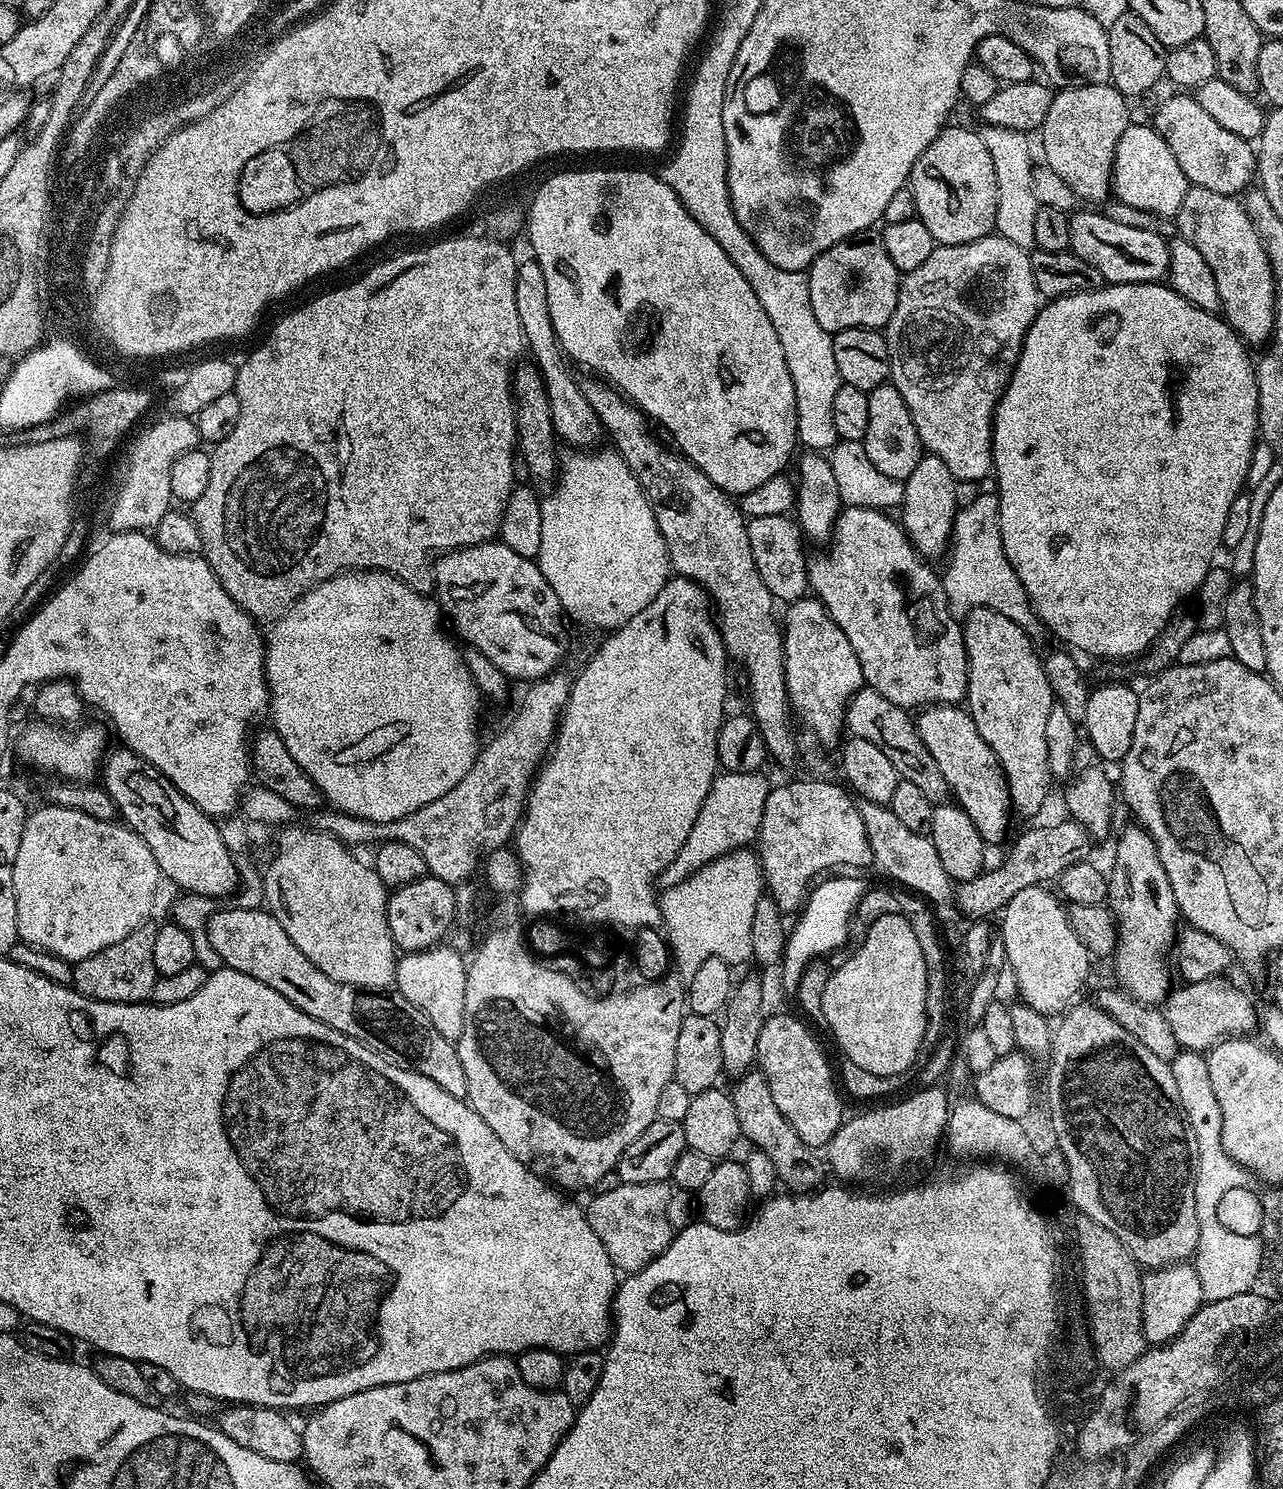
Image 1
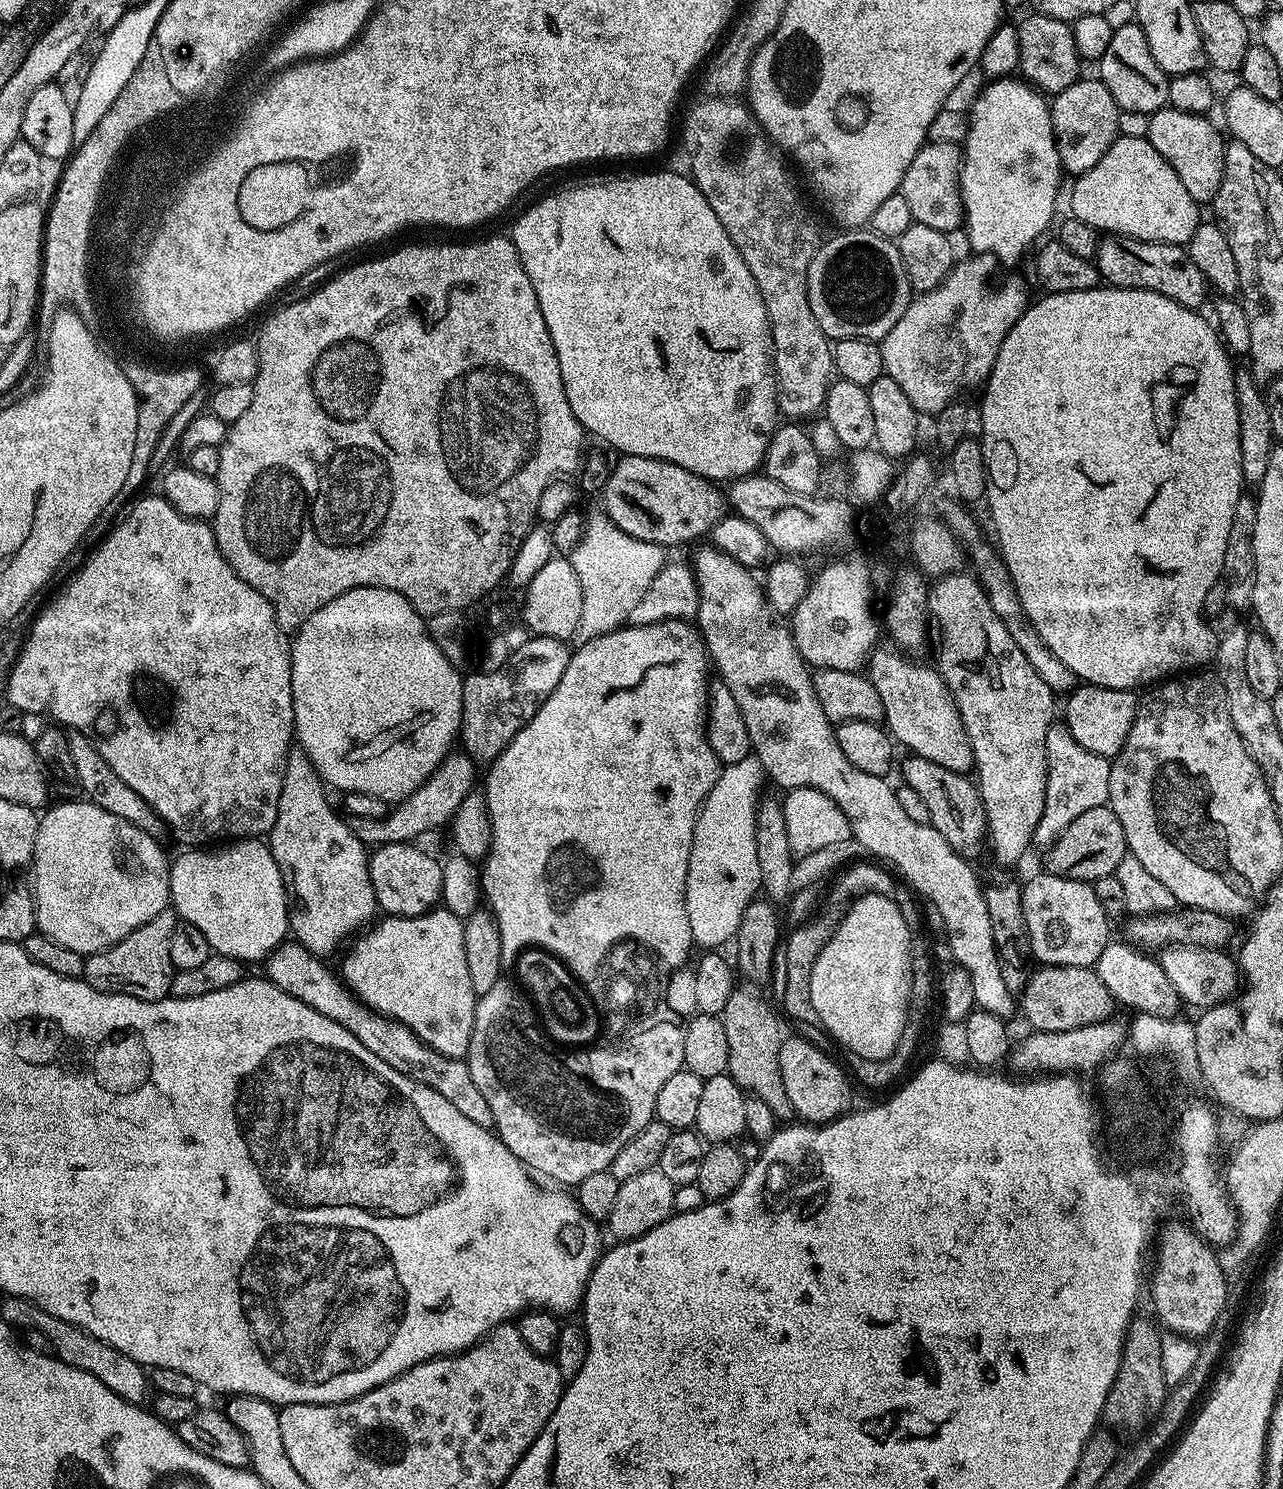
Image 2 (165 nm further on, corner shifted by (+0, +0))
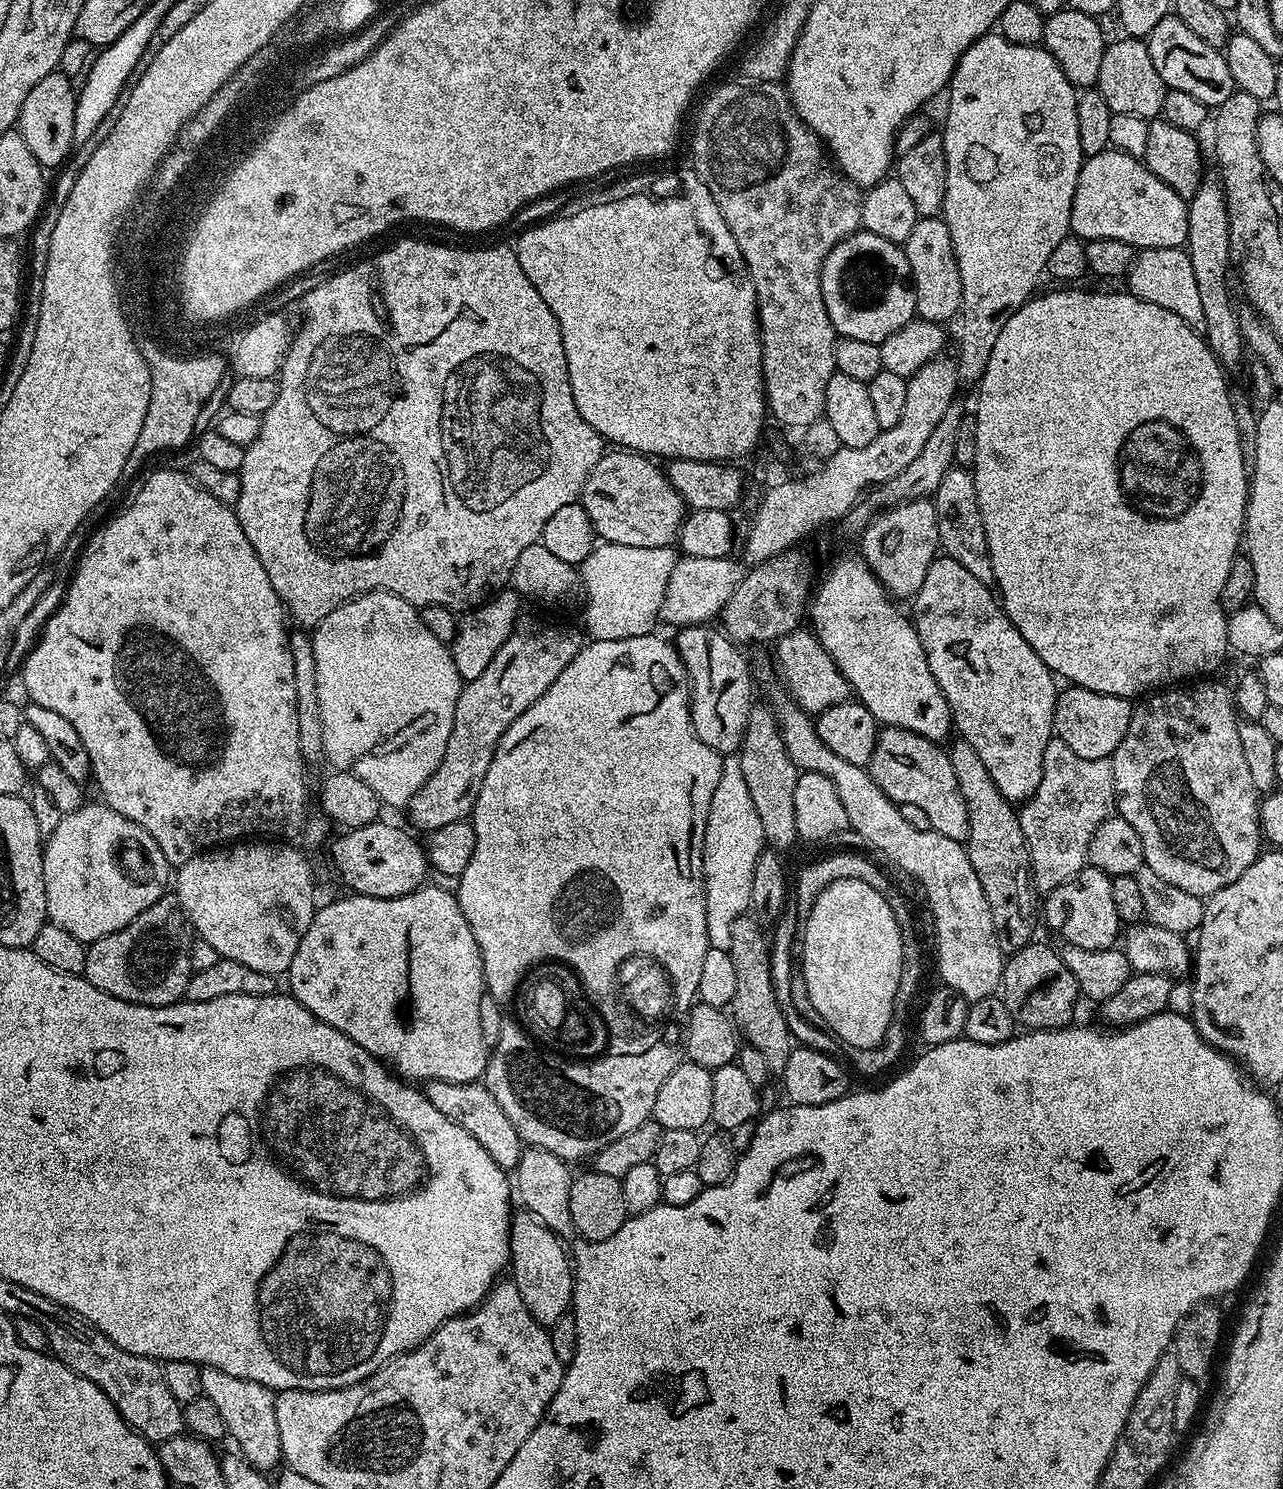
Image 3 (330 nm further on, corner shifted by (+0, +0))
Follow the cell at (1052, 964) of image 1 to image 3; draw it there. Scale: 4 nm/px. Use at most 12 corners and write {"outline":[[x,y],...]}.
{"outline":[[1086,866],[1042,900],[1064,944],[1102,950],[1122,932],[1112,877]]}

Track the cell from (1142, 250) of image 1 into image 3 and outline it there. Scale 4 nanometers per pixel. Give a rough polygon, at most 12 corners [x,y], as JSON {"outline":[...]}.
{"outline":[[1146,248],[1127,291],[1203,329],[1194,266],[1184,248]]}

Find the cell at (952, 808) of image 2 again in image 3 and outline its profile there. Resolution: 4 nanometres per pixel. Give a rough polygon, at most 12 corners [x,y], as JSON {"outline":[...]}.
{"outline":[[879,729],[866,765],[895,804],[967,841],[970,818],[937,741]]}

